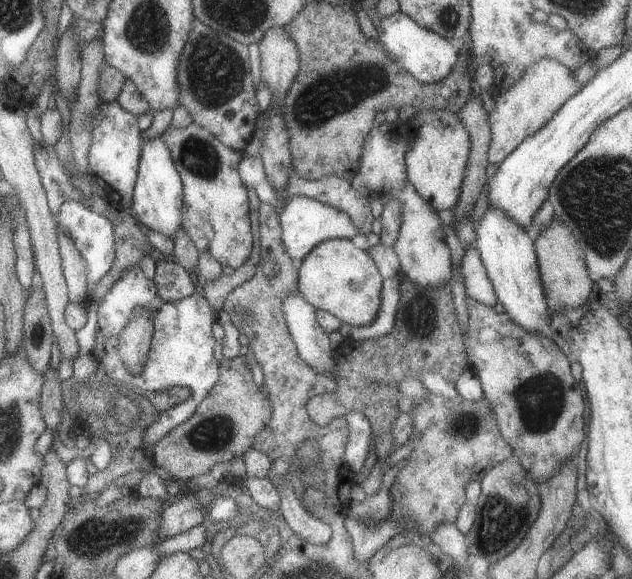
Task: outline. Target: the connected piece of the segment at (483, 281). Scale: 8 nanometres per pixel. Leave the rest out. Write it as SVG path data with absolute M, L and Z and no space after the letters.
M472 247L464 252L460 268L465 295L486 307L492 307L497 300L496 294L476 248Z

